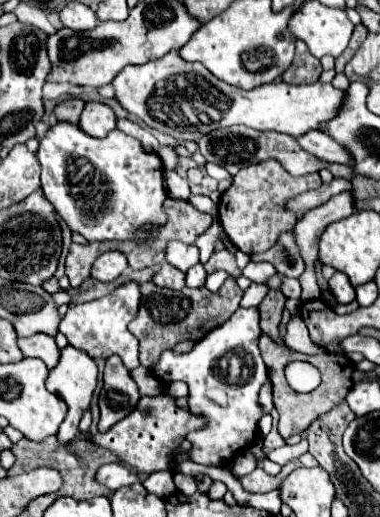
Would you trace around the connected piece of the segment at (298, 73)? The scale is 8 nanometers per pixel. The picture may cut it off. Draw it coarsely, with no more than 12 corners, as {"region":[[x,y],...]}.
{"region":[[296,42],[296,56],[282,74],[288,84],[312,84],[320,78],[318,58]]}

